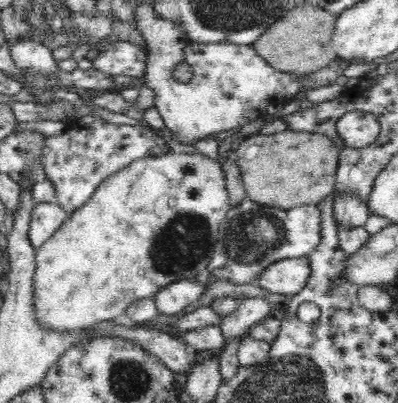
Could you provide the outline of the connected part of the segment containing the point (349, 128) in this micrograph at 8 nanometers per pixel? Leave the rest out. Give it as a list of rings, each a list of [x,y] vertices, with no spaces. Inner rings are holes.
[[[350,112],[338,122],[338,134],[350,148],[366,148],[378,138],[378,122],[366,112]]]

